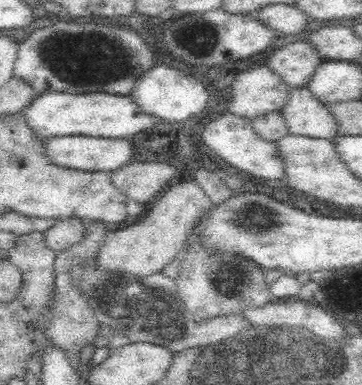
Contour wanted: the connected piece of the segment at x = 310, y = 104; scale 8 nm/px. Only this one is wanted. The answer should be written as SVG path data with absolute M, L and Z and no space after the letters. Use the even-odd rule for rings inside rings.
M306 87L291 88L279 115L292 135L333 140L337 125L327 107L320 103Z

